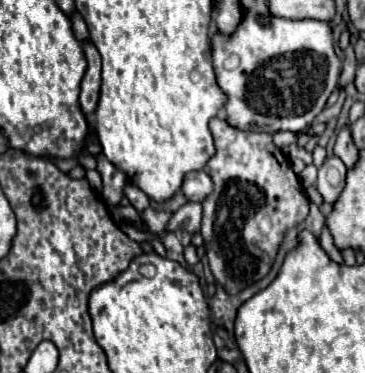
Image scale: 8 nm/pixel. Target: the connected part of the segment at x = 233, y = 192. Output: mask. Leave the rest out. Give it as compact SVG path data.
M224 118L210 120L210 132L214 136L216 154L206 162L204 172L212 178L212 192L202 200L202 224L200 234L204 238L206 256L210 262L210 270L216 282L228 292L236 294L246 288L250 282L258 282L264 278L276 258L276 250L284 232L308 216L308 198L300 184L300 178L292 172L288 156L272 142L272 136L266 132L244 132L232 128Z

